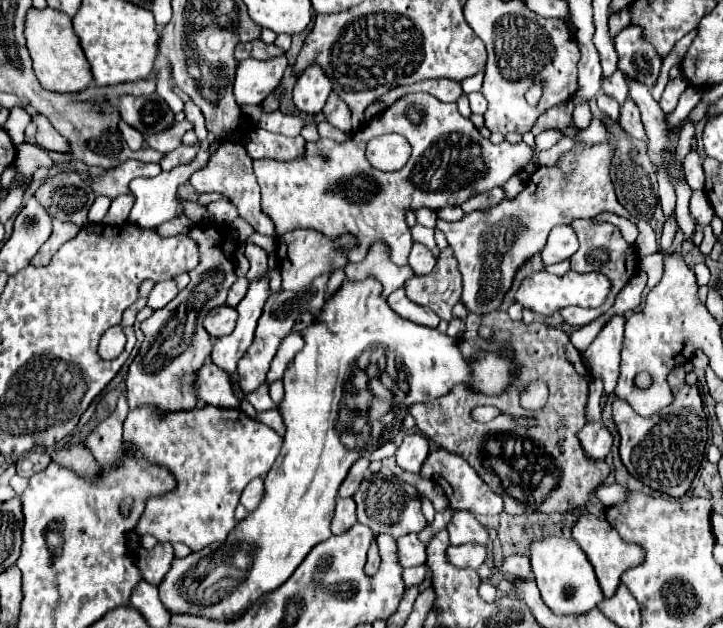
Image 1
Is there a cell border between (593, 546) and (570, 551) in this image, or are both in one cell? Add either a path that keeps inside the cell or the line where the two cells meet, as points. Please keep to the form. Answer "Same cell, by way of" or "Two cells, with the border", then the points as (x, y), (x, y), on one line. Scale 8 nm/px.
Two cells, with the border (572, 538), (583, 549), (587, 559), (591, 562), (604, 598)

